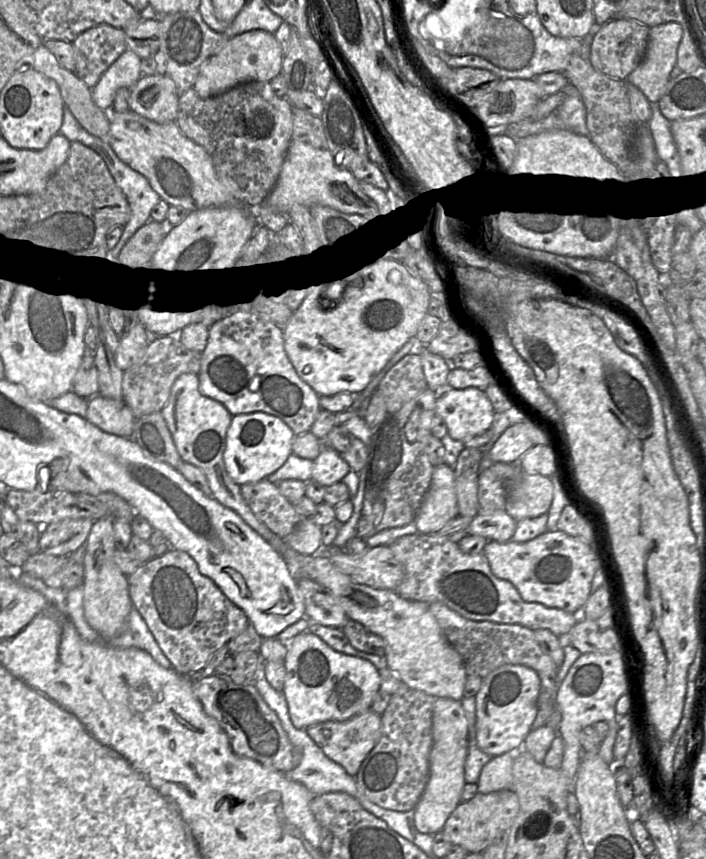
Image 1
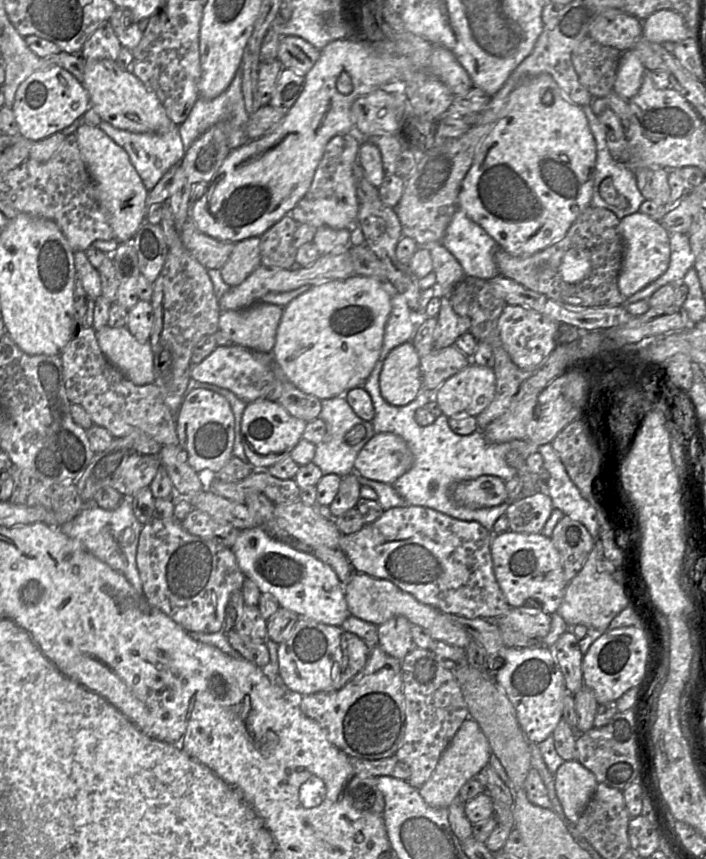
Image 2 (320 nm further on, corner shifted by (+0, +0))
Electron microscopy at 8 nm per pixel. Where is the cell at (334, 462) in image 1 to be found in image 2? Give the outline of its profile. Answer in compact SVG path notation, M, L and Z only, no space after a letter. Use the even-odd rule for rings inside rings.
M392 432L375 433L359 451L354 472L367 479L393 484L413 465L406 441Z

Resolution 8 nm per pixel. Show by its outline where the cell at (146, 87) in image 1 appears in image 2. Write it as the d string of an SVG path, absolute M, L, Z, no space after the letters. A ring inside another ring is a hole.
M51 66L36 70L19 85L11 109L20 135L31 141L40 141L82 118L90 106L90 97L83 84L64 68Z

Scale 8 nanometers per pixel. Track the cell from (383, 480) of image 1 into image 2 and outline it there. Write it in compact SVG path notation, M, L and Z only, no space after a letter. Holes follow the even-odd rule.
M450 297L440 298L437 326L433 335L433 349L441 349L454 344L455 340L469 331L471 321L455 313Z

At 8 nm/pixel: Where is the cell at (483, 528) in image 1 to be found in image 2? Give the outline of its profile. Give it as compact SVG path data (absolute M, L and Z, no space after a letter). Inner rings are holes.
M546 491L517 499L505 512L509 530L525 534L541 533L553 509L551 498Z

